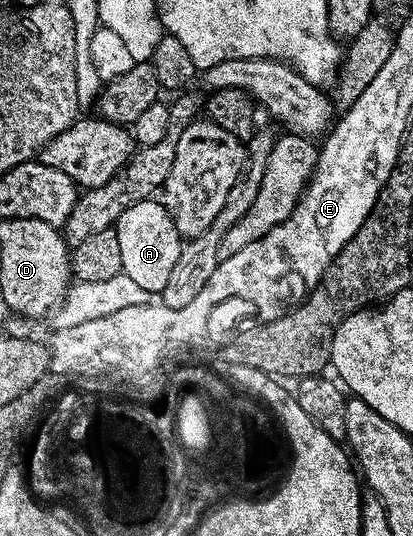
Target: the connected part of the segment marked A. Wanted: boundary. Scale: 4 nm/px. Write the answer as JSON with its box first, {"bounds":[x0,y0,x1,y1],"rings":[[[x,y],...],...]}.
{"bounds":[113,200,184,296],"rings":[[[158,200],[134,203],[120,215],[113,229],[116,240],[120,240],[122,273],[128,275],[135,284],[140,284],[140,288],[147,290],[151,296],[161,295],[184,245],[184,239],[166,207]]]}

